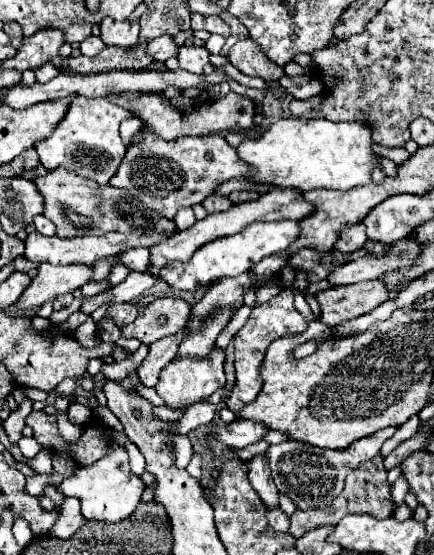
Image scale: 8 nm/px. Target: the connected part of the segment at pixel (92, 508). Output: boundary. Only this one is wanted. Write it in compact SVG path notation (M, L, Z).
M113 441L103 459L99 459L97 463L93 463L89 467L79 467L73 477L69 477L61 485L57 485L57 491L63 493L65 497L79 497L81 511L87 519L115 523L115 521L125 519L127 515L131 515L135 511L145 487L147 485L141 481L141 477L131 473L127 451L119 443Z

